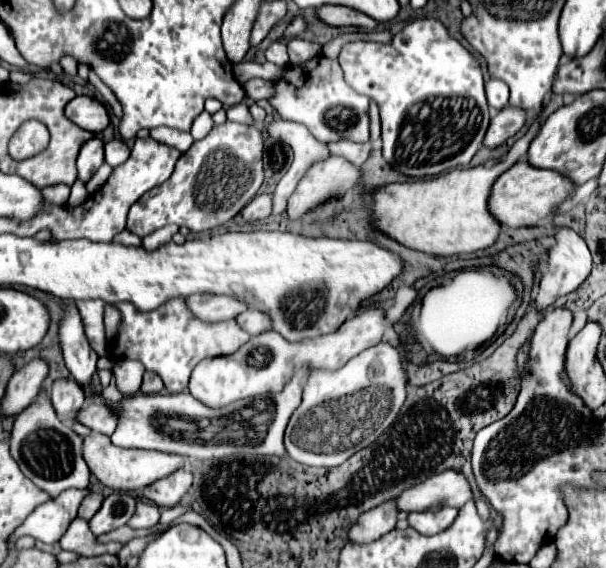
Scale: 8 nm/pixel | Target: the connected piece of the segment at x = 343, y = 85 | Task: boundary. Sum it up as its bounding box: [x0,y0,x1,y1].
[270,56,370,142]

